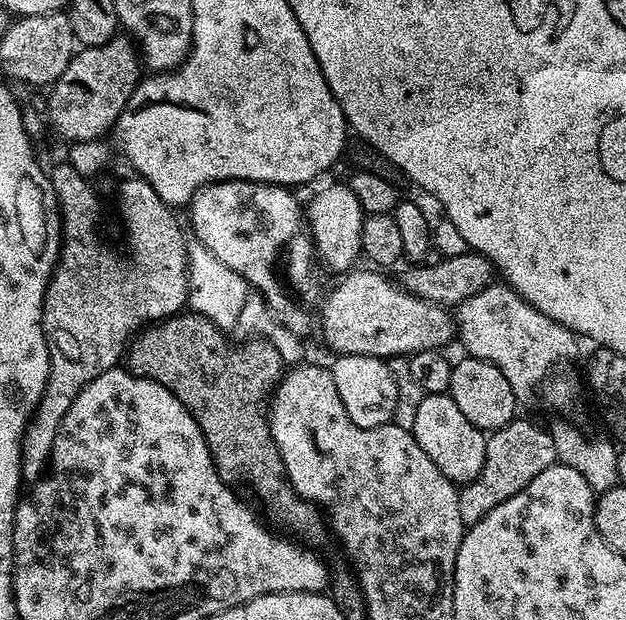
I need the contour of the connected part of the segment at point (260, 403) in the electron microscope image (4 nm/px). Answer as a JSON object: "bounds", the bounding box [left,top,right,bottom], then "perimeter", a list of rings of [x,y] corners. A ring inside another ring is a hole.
{"bounds":[128,312,328,544],"perimeter":[[[179,312],[173,317],[161,319],[157,324],[147,325],[129,343],[128,358],[129,354],[128,369],[134,377],[150,378],[153,382],[159,382],[176,396],[176,400],[180,400],[180,404],[184,404],[208,444],[208,452],[212,456],[216,472],[226,483],[235,484],[234,482],[242,482],[246,478],[247,484],[254,489],[255,496],[262,501],[262,506],[266,509],[265,517],[270,517],[269,521],[279,531],[289,532],[295,539],[306,544],[315,544],[314,542],[320,541],[322,537],[327,537],[328,526],[318,507],[300,497],[290,485],[282,457],[270,431],[268,391],[280,378],[280,362],[277,350],[272,344],[263,338],[254,338],[237,346],[228,337],[227,331],[220,329],[212,320],[193,312]]]}

